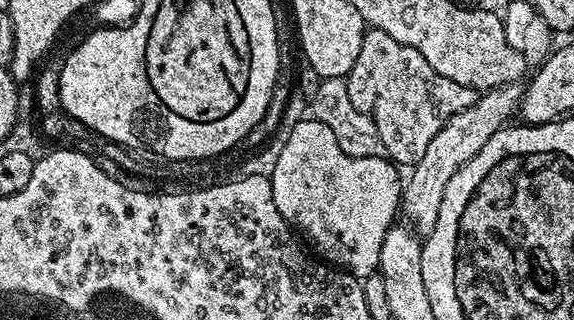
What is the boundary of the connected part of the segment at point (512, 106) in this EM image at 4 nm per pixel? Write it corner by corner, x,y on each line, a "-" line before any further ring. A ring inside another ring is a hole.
516,83
481,92
476,101
466,107
466,111
458,111
458,115
450,118
442,131
438,131
438,135
434,135
434,139
426,143
426,155
422,155
422,159
411,166
409,173
412,174
409,177
407,174
402,185
402,213
409,217
407,220
417,230
430,231
434,227
438,211
442,208
446,183
450,183
456,172
467,161
474,159
474,155
478,155
482,147
486,147
486,143
499,129
509,124
508,119
512,113
514,115
517,112
521,100
522,89

